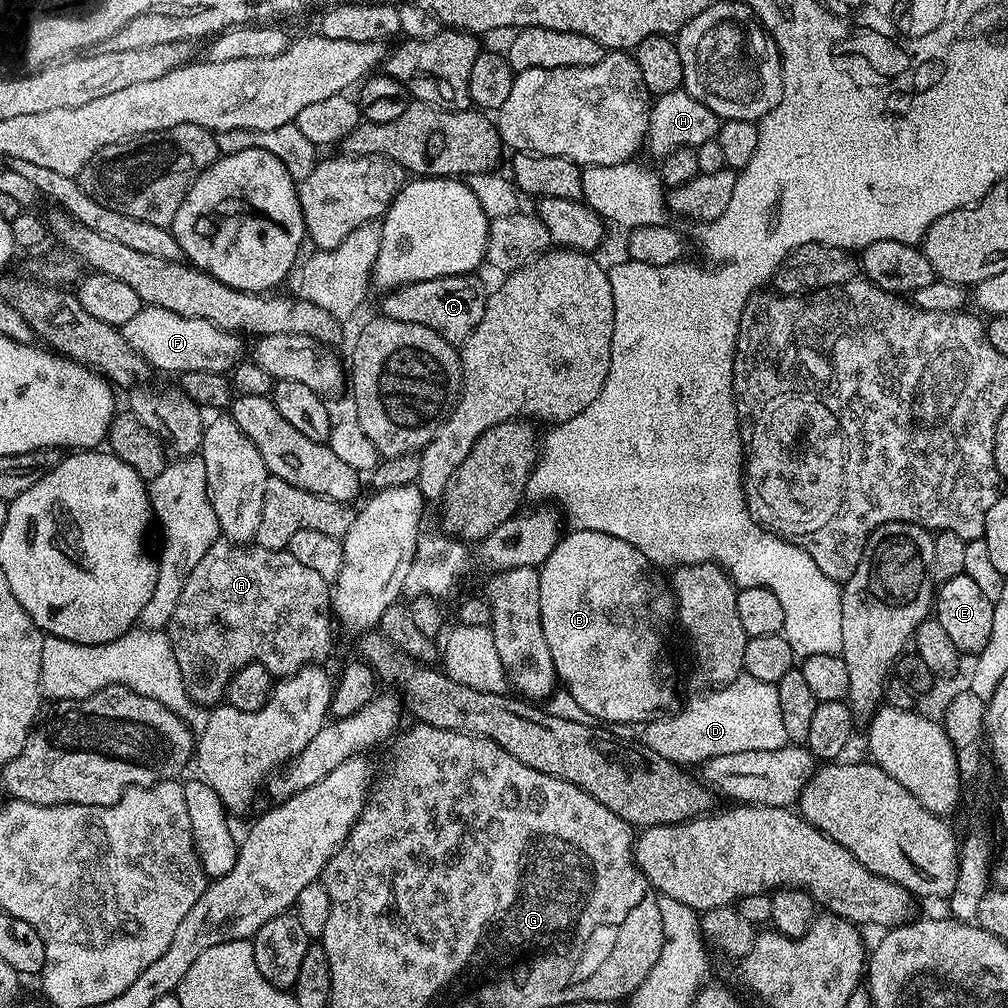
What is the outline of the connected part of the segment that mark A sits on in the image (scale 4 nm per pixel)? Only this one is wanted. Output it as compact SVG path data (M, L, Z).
M217 538L202 554L202 562L190 570L190 578L186 578L186 586L182 586L182 594L178 598L178 606L174 606L174 614L170 618L166 629L168 641L172 644L174 658L178 658L180 673L187 681L189 697L201 706L216 706L224 700L224 690L228 687L230 678L239 668L247 664L261 664L276 678L287 678L292 676L299 668L319 665L332 652L332 624L334 625L334 609L332 606L332 594L329 581L323 580L315 570L310 570L294 558L286 550L279 548L261 548L259 546L245 546L233 544L223 538Z

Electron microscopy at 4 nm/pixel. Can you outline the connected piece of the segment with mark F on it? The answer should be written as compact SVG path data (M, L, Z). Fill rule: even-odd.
M144 304L121 326L120 333L130 346L147 362L149 369L179 374L190 370L228 374L239 364L244 355L244 344L235 332L214 326L202 318L183 317L162 306Z

